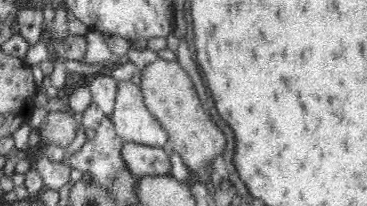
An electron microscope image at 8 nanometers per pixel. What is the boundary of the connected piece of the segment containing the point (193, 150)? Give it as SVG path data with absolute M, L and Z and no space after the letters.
M160 56L138 72L139 87L147 109L158 119L168 133L168 148L176 151L187 167L196 170L210 170L214 161L222 155L226 139L220 125L209 113L204 111L190 76L178 61L167 60Z

